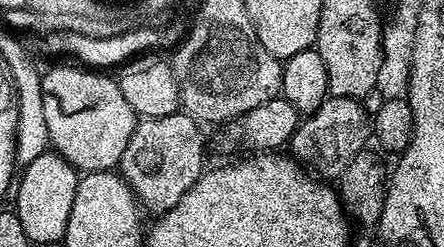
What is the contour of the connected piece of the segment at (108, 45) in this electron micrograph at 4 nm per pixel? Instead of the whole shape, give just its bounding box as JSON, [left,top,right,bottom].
[24,17,191,70]

